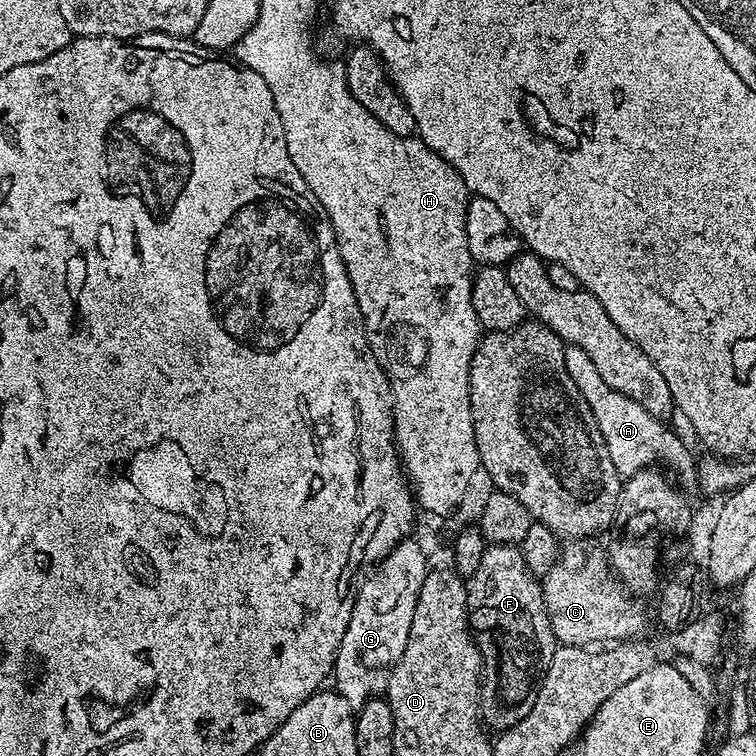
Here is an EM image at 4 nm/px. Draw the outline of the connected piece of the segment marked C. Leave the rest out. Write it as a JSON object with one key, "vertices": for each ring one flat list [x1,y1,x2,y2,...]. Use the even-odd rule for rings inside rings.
{"vertices":[[568,546,559,553,558,559,543,573,540,589,552,635,561,645,589,647,612,644,635,639,643,633,646,622,643,603,633,600,627,589,617,584,605,561,588,556,580,546]]}

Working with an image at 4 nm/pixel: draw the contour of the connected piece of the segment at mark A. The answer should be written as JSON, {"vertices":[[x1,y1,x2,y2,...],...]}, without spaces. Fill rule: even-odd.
{"vertices":[[604,381,601,384,580,384,576,389,602,441,603,451,620,459,616,464,618,471,623,474,643,472,655,465,652,463,660,462,684,483,691,485,695,481,696,460,692,458,683,438,675,436,665,421,654,419,646,410,642,410,642,406,638,406,638,402,626,398,626,394,618,394,618,390,610,390]]}

